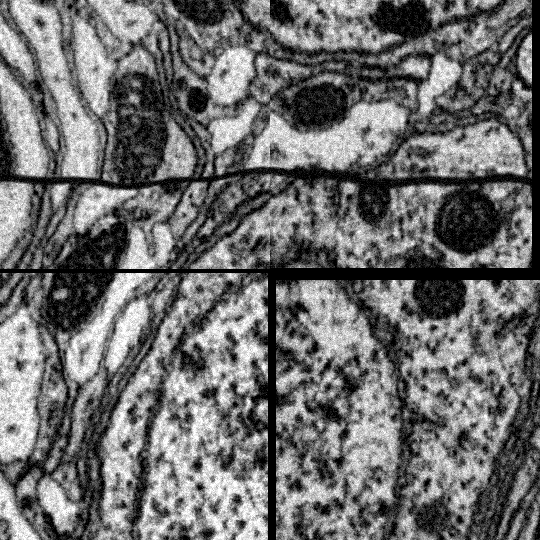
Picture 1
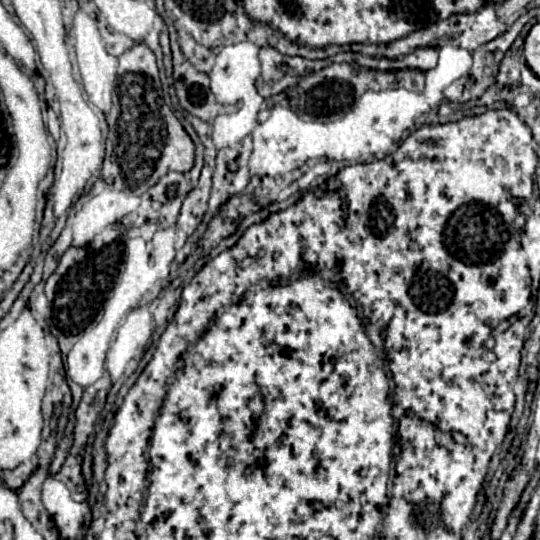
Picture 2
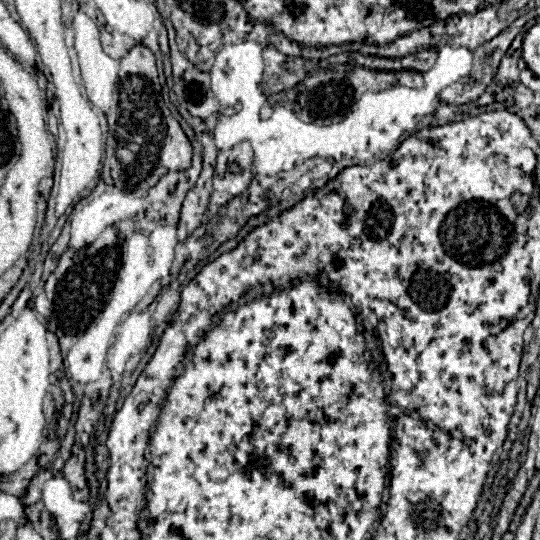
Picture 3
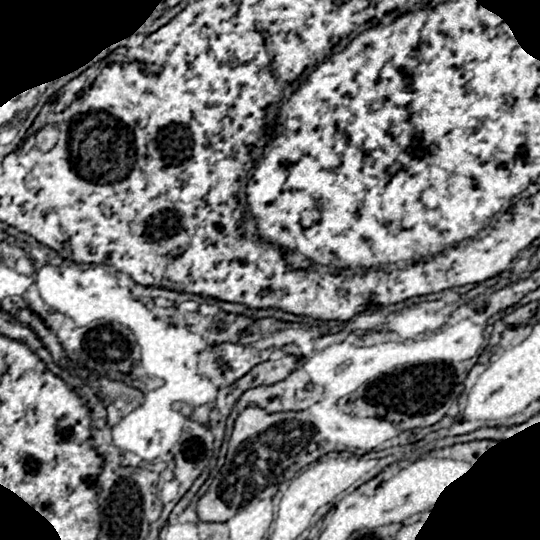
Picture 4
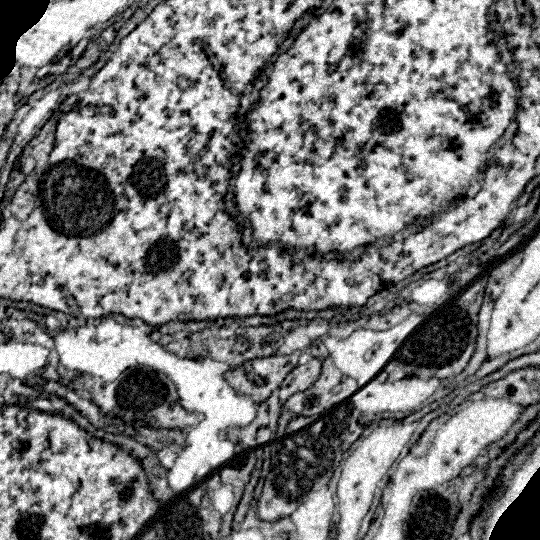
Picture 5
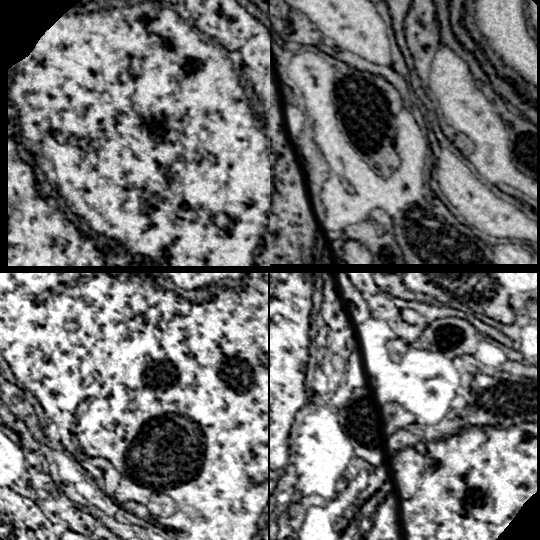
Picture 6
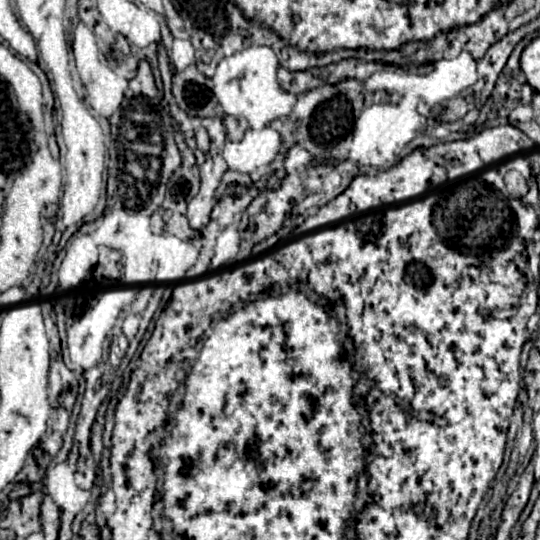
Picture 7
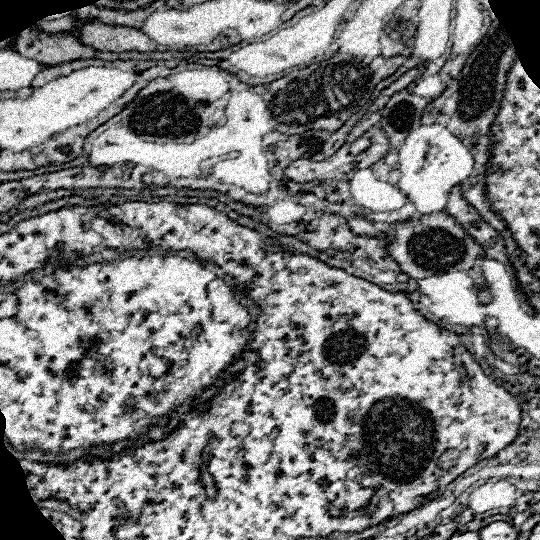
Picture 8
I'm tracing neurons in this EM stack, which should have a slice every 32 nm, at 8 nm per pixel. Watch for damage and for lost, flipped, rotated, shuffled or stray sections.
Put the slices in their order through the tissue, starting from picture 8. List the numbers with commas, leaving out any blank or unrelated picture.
8, 7, 6, 5, 4, 3, 2, 1

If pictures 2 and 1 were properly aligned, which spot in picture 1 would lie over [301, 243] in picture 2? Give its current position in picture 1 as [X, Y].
[293, 231]

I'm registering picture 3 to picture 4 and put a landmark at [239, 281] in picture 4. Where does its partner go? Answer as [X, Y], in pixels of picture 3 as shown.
[284, 240]

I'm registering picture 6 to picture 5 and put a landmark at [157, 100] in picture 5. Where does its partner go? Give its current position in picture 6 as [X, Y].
[84, 353]

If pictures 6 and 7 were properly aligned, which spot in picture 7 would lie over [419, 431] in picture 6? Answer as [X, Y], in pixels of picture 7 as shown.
[281, 52]

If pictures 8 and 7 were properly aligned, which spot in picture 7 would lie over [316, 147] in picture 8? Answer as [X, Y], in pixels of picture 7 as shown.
[185, 184]

